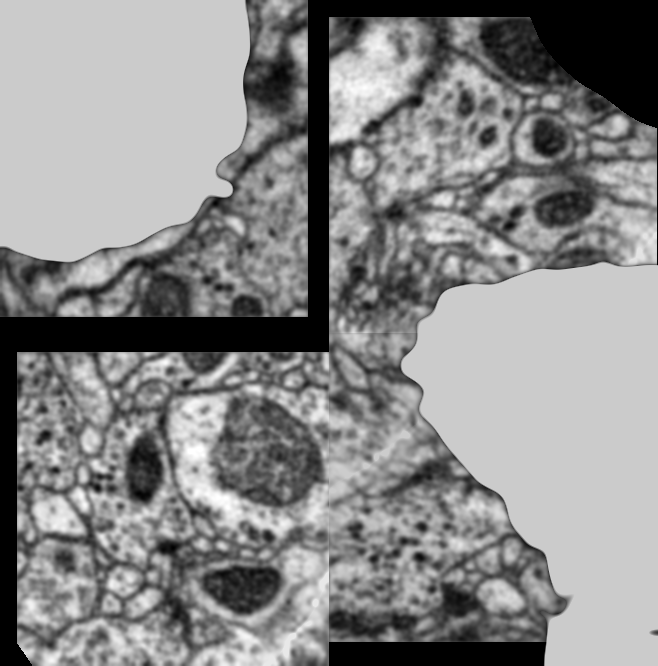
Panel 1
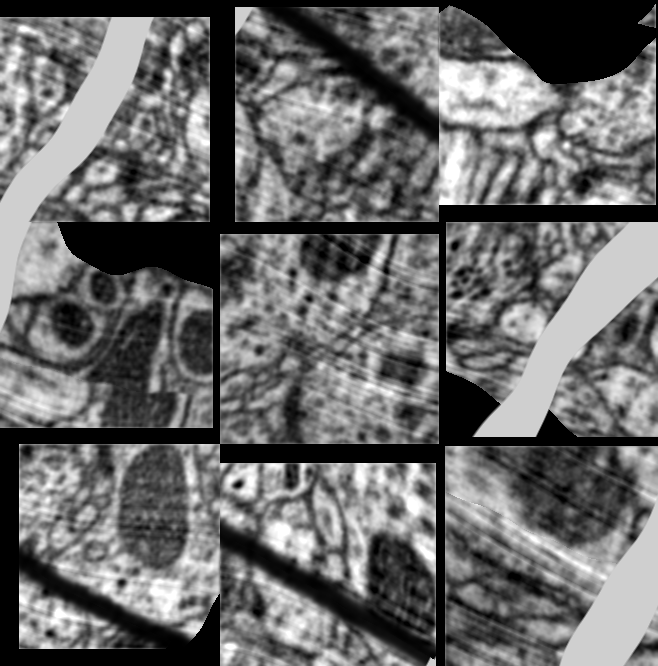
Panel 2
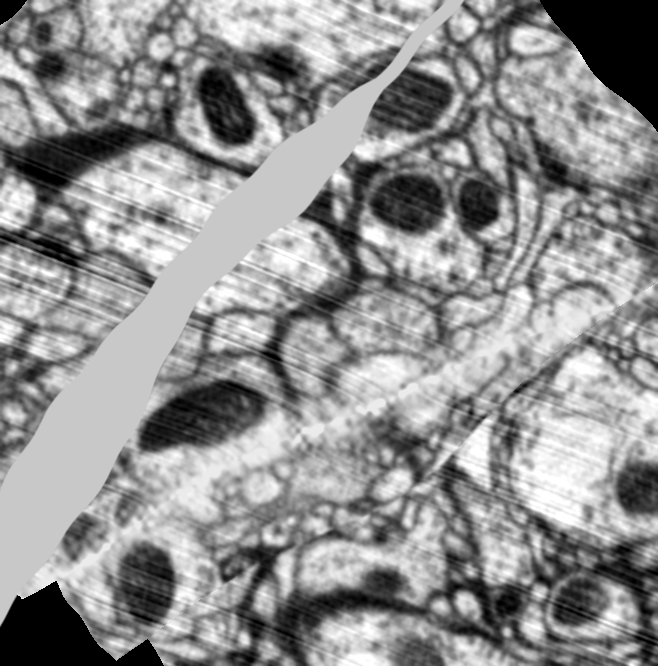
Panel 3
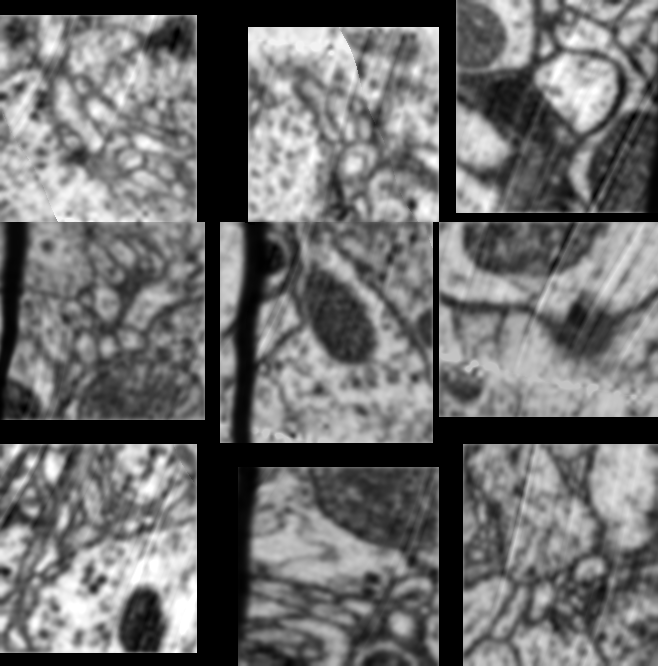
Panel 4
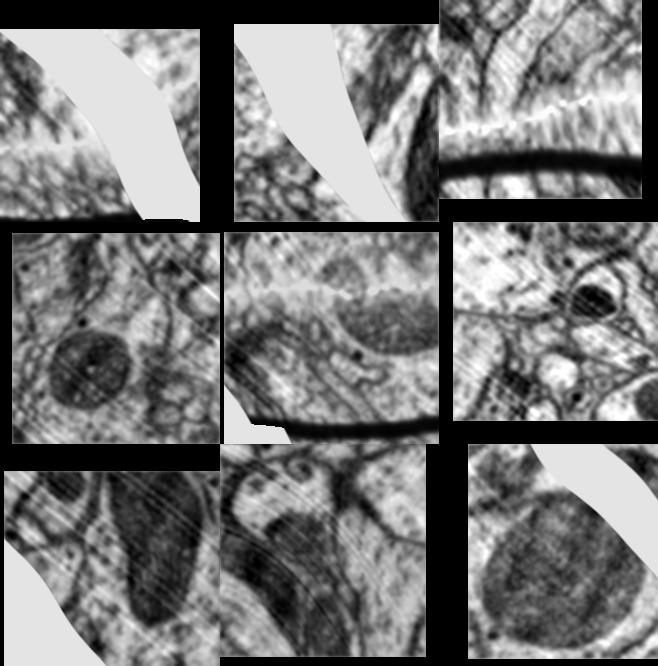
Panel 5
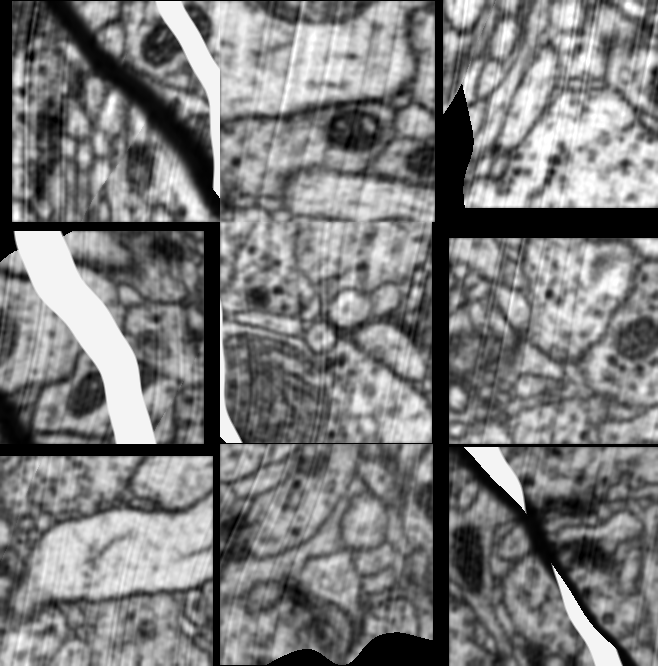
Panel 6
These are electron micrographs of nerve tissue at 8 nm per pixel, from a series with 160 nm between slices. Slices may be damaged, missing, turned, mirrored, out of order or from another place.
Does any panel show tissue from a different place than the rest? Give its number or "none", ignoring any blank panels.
3

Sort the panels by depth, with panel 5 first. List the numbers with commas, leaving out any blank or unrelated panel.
5, 2, 4, 6, 1

